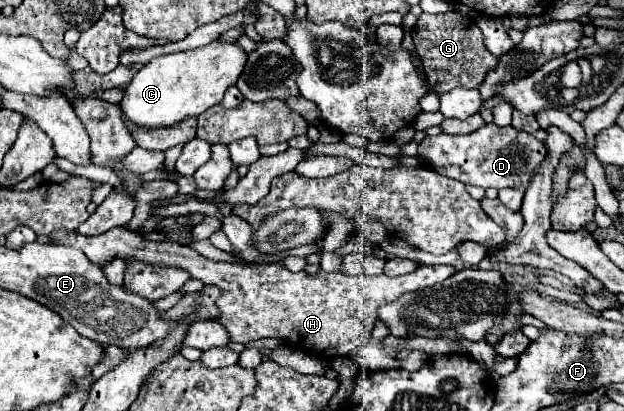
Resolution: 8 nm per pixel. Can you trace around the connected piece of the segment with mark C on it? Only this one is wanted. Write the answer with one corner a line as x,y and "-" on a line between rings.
211,42
203,48
153,58
125,88
121,110
125,120
137,128
169,128
187,118
197,118
223,100
225,90
237,82
247,54
229,42

